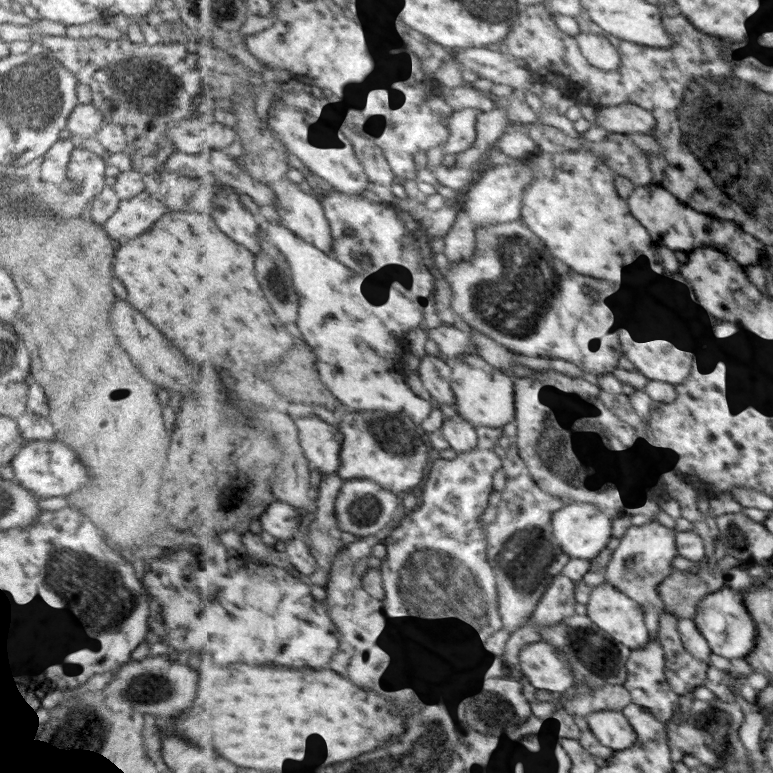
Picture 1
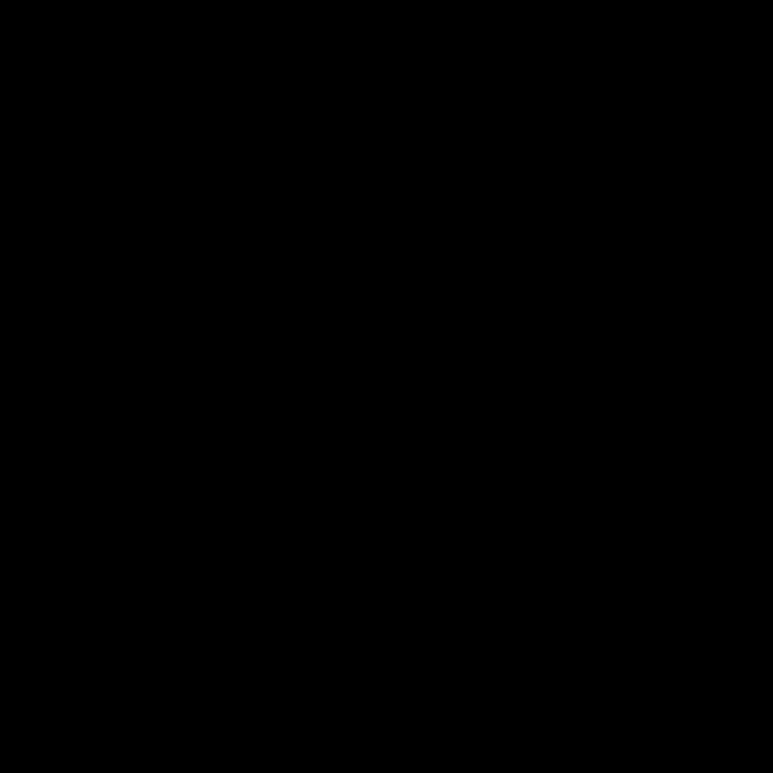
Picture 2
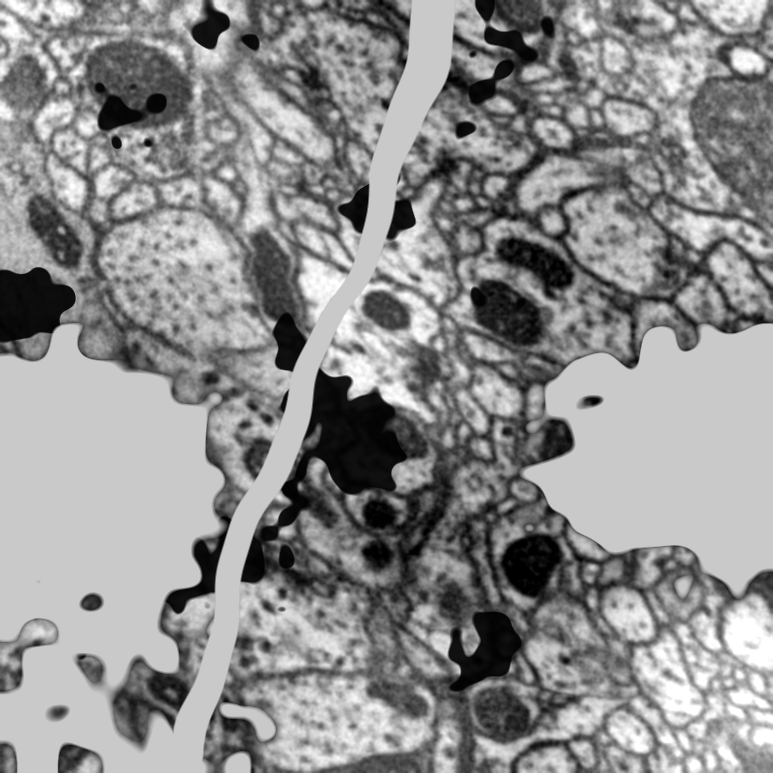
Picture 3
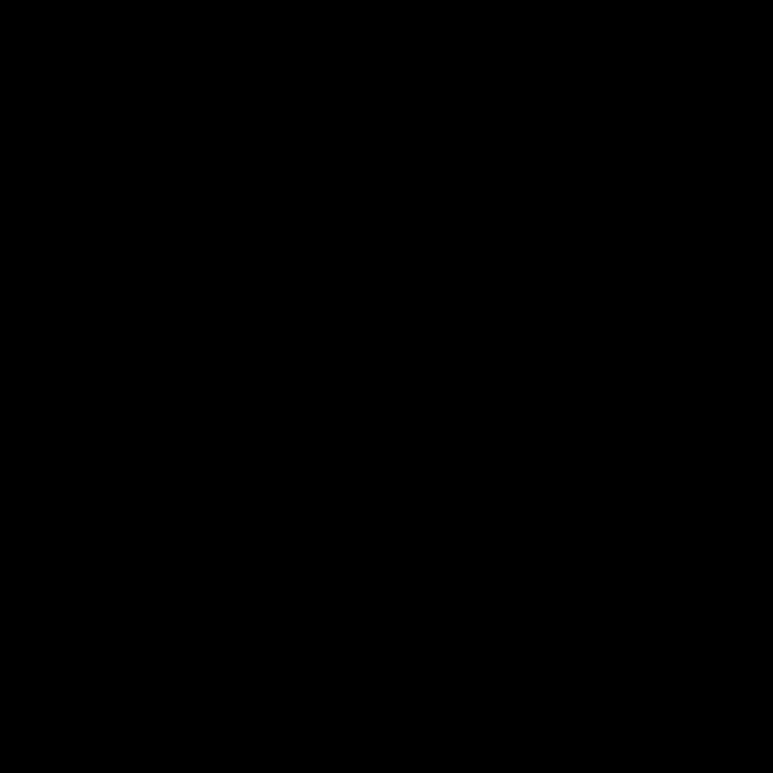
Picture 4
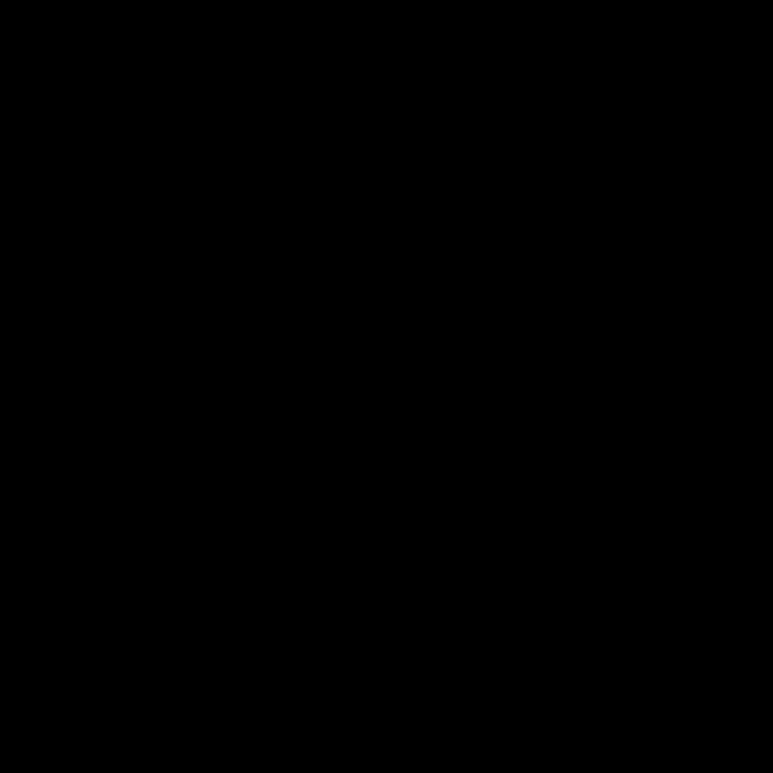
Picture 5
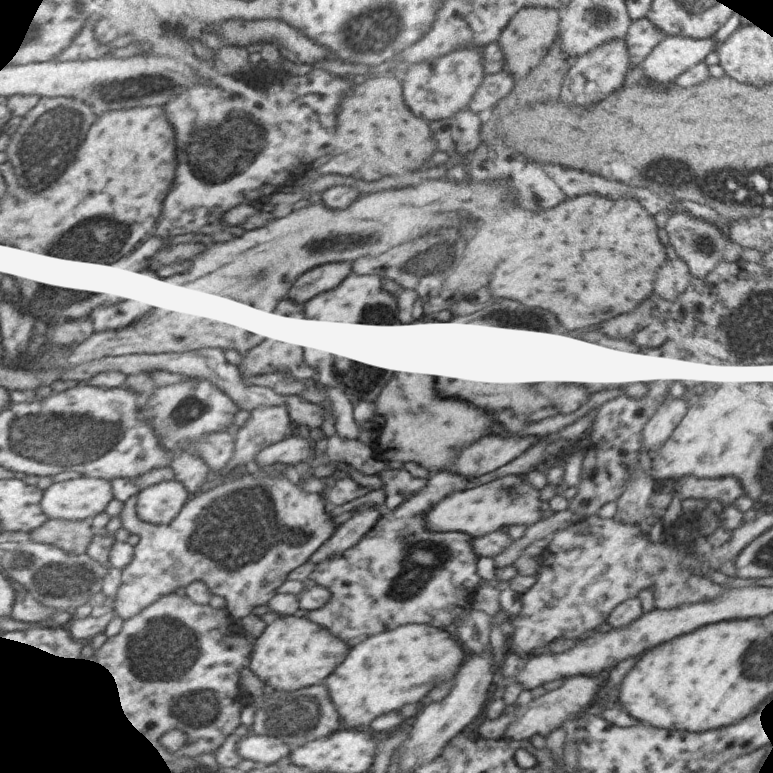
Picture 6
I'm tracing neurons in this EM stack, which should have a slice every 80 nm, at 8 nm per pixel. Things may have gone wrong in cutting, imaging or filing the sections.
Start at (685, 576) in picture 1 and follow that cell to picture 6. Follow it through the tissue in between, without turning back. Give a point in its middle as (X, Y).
(72, 537)

